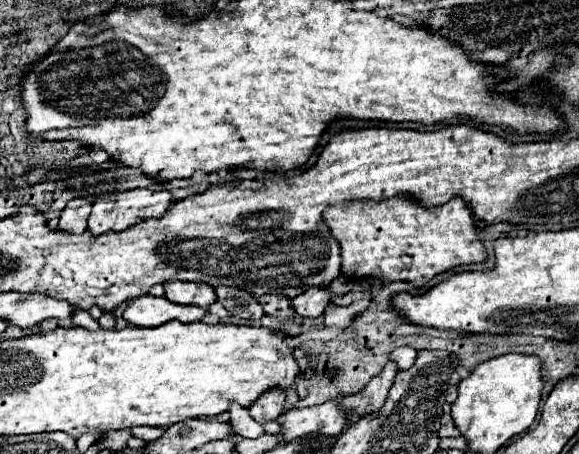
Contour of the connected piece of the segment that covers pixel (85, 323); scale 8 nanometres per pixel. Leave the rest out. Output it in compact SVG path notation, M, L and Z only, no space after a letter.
M75 309L75 315L71 319L71 323L75 327L87 327L87 329L99 329L99 321L93 319L89 315L89 311L81 311L81 309Z

